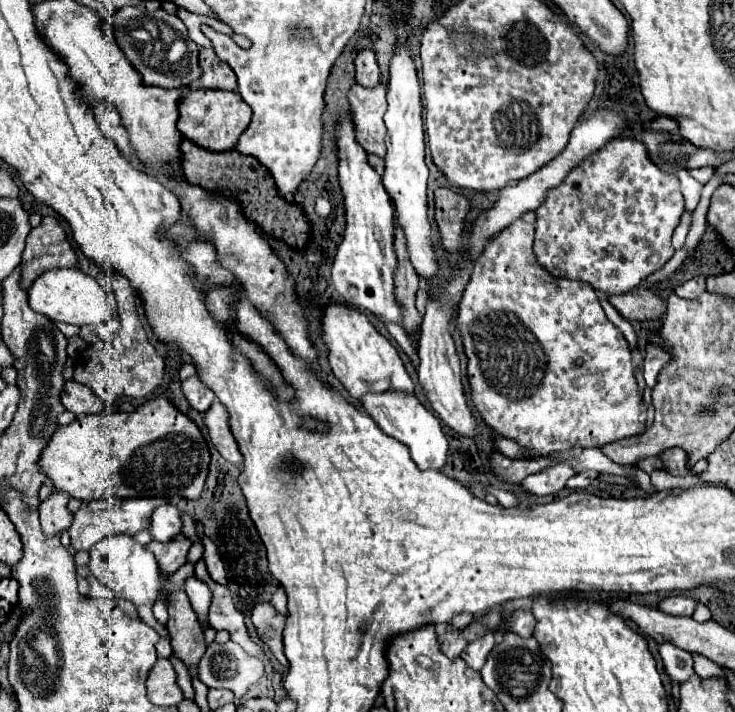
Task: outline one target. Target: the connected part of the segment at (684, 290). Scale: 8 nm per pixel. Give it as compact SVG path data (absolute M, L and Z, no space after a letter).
M695 276L691 280L687 280L685 284L681 284L679 288L675 288L675 292L681 298L697 298L701 292L705 292L705 276Z

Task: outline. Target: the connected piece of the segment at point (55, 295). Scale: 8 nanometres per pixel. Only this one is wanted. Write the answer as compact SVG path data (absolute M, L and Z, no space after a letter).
M61 268L41 274L41 278L37 278L37 282L29 288L29 306L35 312L49 316L51 320L75 324L75 326L101 324L109 318L107 292L101 288L101 284L95 278L83 274L77 268Z

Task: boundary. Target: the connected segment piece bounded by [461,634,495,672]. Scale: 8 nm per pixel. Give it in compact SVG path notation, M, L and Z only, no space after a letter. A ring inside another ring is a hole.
M487 634L485 638L481 638L481 640L477 640L477 642L471 642L471 644L463 650L461 658L467 662L469 668L473 668L475 672L481 672L481 668L483 668L485 662L487 662L487 656L489 656L493 644L495 644L493 634Z

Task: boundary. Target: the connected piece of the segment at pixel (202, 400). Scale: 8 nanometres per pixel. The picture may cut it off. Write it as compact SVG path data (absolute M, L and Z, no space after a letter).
M191 376L191 378L183 380L183 394L189 400L189 404L199 412L209 410L209 406L215 402L213 390L209 386L205 386L199 380L199 376Z

